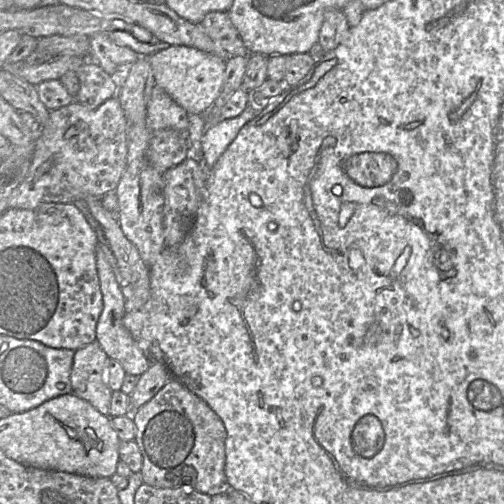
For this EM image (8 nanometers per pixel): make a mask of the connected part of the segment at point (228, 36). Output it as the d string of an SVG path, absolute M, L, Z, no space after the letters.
M209 12L199 25L229 56L247 56L249 54L227 12Z

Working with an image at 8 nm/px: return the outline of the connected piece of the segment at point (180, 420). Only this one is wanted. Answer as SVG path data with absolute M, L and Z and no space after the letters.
M170 380L147 403L132 414L136 426L135 442L143 457L141 478L143 483L158 489L173 489L182 485L182 472L186 467L193 467L197 477L193 488L210 496L228 493L231 489L225 476L225 440L226 429L219 416L209 405L185 385L177 380Z

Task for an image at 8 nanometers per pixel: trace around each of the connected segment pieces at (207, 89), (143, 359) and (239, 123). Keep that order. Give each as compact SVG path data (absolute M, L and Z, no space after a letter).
M169 46L144 57L151 65L155 85L163 88L188 114L201 114L221 92L226 60L218 56L189 46Z
M101 244L96 250L96 263L103 298L103 310L96 326L96 340L110 358L117 360L122 365L126 374L141 376L149 368L151 362L123 324L125 298Z
M251 106L237 117L224 119L220 123L207 127L201 140L202 155L206 164L213 167L230 143L236 138L240 129L257 114Z

